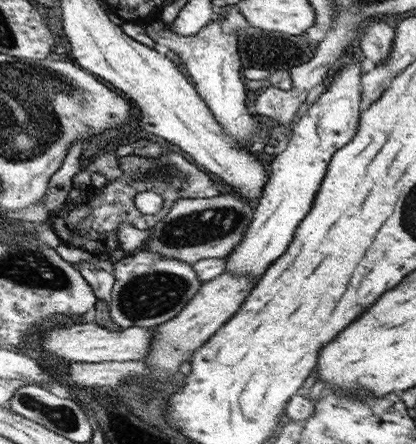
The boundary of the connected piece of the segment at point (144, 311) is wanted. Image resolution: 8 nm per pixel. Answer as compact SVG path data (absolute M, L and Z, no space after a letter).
M136 250L123 256L113 264L113 286L108 300L109 314L112 321L122 329L129 327L153 327L170 320L191 300L202 285L192 270L192 265L177 259L168 259L159 253Z

